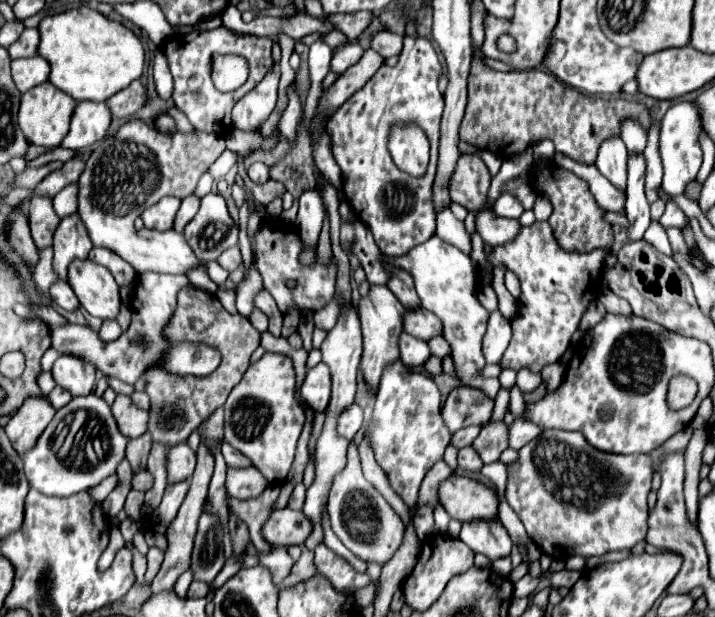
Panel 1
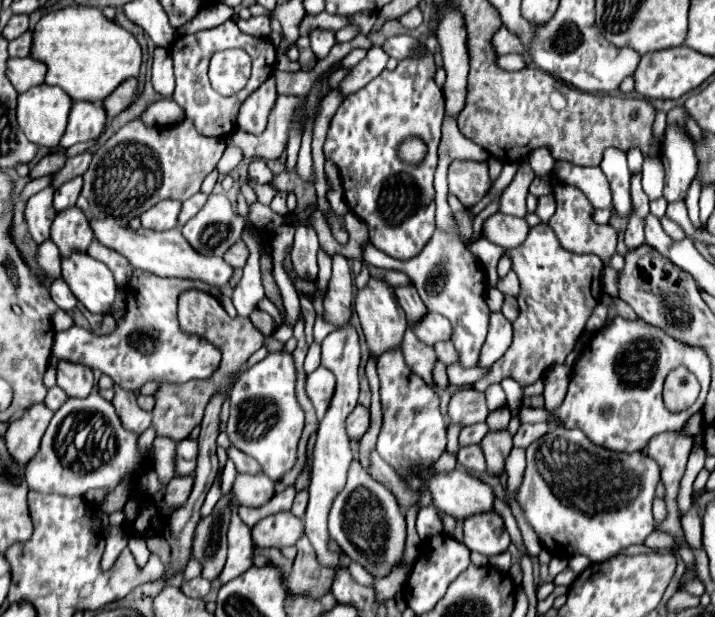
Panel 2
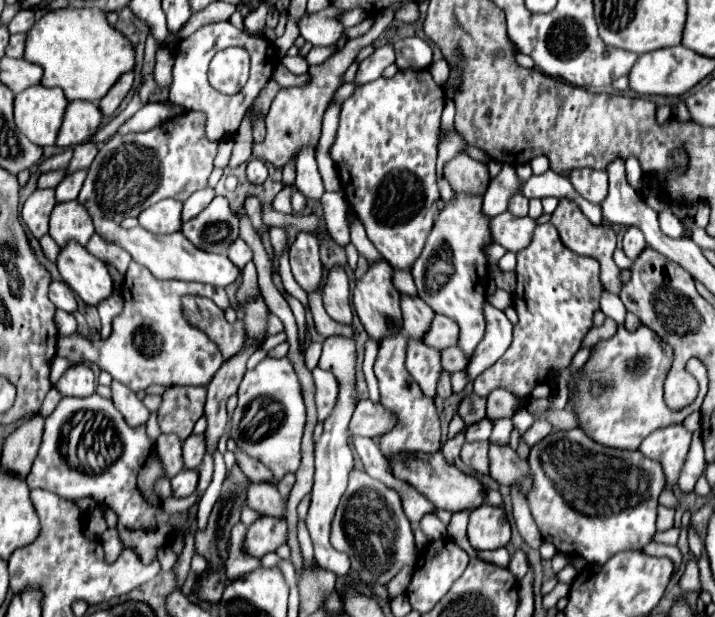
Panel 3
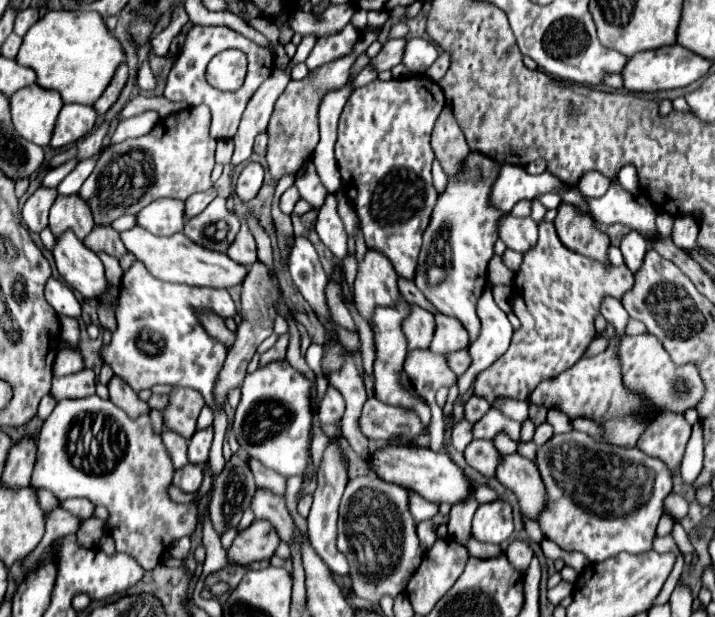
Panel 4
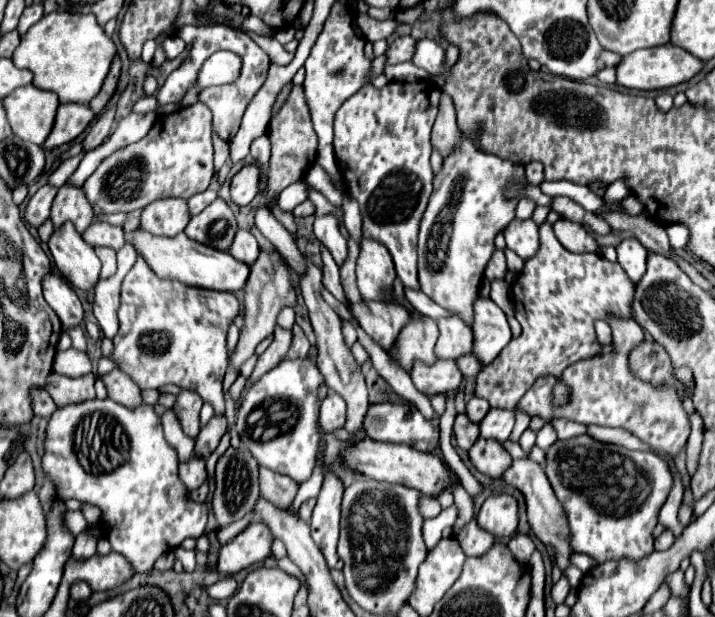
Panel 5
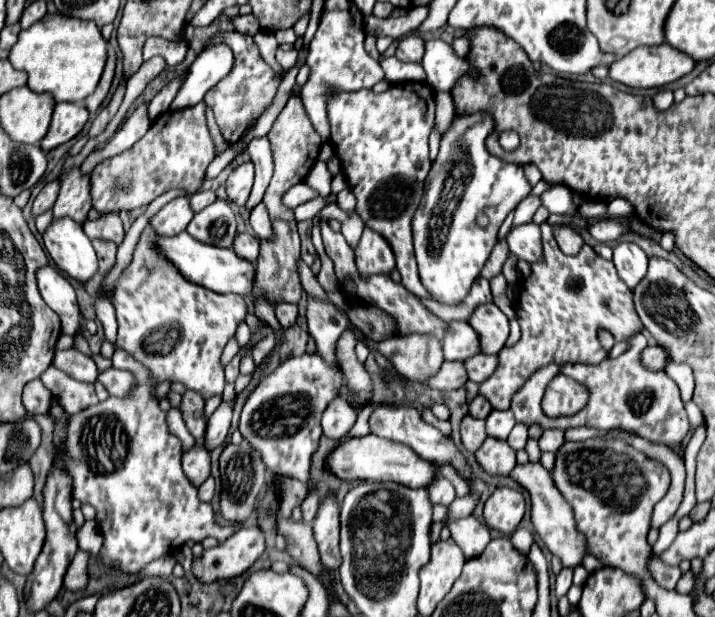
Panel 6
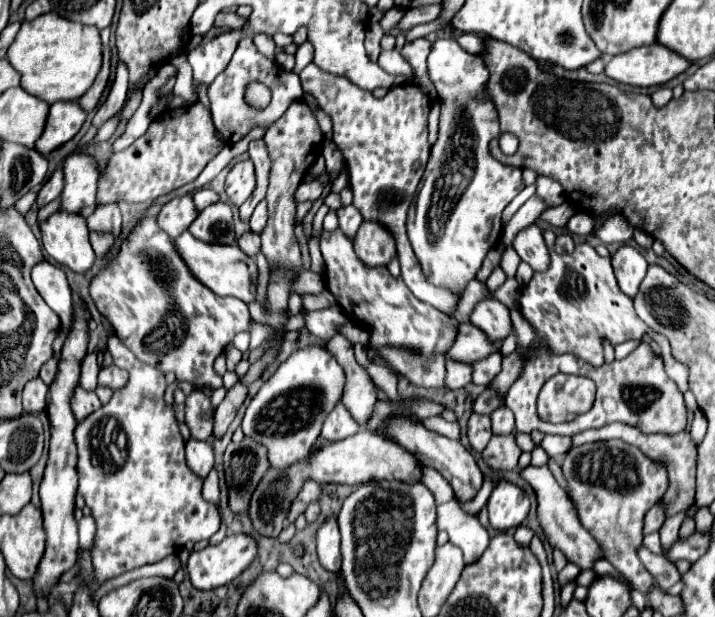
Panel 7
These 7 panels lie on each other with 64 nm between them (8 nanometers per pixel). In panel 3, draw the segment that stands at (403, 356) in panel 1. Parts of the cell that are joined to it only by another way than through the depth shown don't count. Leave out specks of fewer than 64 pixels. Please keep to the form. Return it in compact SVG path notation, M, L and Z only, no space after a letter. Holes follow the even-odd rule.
M410 340L406 354L406 370L410 372L410 376L416 380L416 384L426 396L436 398L436 384L442 374L440 352L428 348L424 342Z

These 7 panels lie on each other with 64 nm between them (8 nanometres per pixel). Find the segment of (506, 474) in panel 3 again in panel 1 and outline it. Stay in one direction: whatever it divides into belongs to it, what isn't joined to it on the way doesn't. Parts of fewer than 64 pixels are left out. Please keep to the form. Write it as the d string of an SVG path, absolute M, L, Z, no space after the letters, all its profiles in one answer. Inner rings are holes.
M490 422L482 426L482 432L472 444L484 464L500 460L500 454L508 448L508 426L504 422Z

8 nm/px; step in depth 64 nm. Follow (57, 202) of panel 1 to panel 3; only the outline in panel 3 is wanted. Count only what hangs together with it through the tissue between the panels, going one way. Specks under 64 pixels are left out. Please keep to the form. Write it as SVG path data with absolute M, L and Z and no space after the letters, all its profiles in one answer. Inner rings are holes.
M76 170L72 174L68 174L58 186L56 186L56 200L58 202L68 202L68 200L76 200L78 192L84 184L88 170Z

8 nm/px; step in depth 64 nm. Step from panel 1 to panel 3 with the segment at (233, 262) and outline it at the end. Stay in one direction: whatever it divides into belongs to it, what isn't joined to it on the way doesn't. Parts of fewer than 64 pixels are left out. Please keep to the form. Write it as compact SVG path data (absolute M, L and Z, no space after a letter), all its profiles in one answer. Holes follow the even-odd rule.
M238 238L238 240L234 240L234 244L232 244L230 250L228 250L228 258L230 258L238 268L244 268L244 266L252 260L252 250L250 250L250 246L248 246L242 238Z

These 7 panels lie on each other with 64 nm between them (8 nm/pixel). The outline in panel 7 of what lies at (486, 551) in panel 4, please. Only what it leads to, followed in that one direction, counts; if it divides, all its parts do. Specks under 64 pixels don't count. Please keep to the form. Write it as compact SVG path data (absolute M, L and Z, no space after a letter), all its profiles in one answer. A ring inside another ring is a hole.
M456 500L438 506L438 530L448 532L450 542L464 552L466 564L474 564L490 542L490 536L478 518L466 514Z

